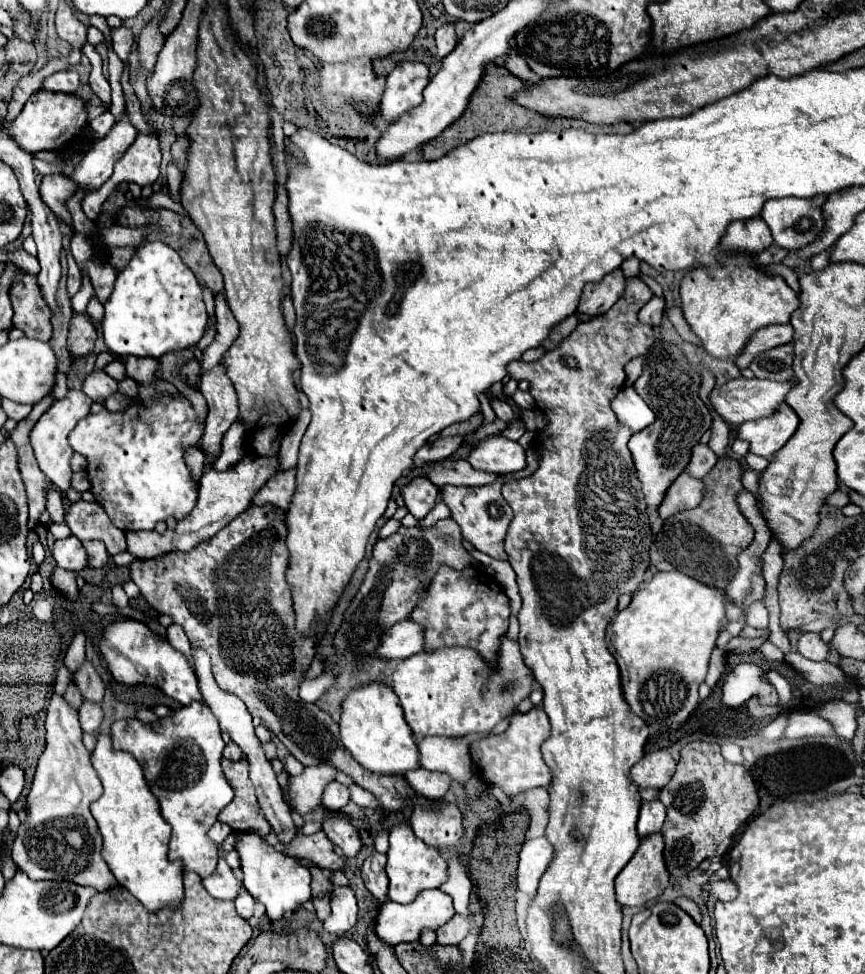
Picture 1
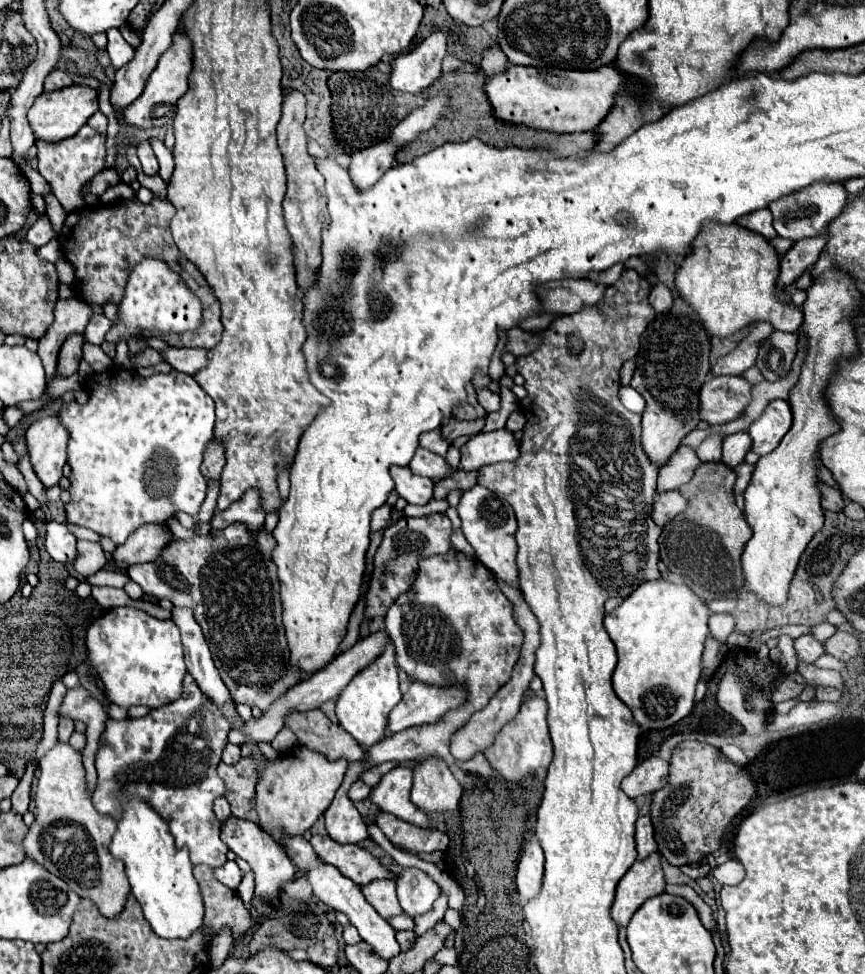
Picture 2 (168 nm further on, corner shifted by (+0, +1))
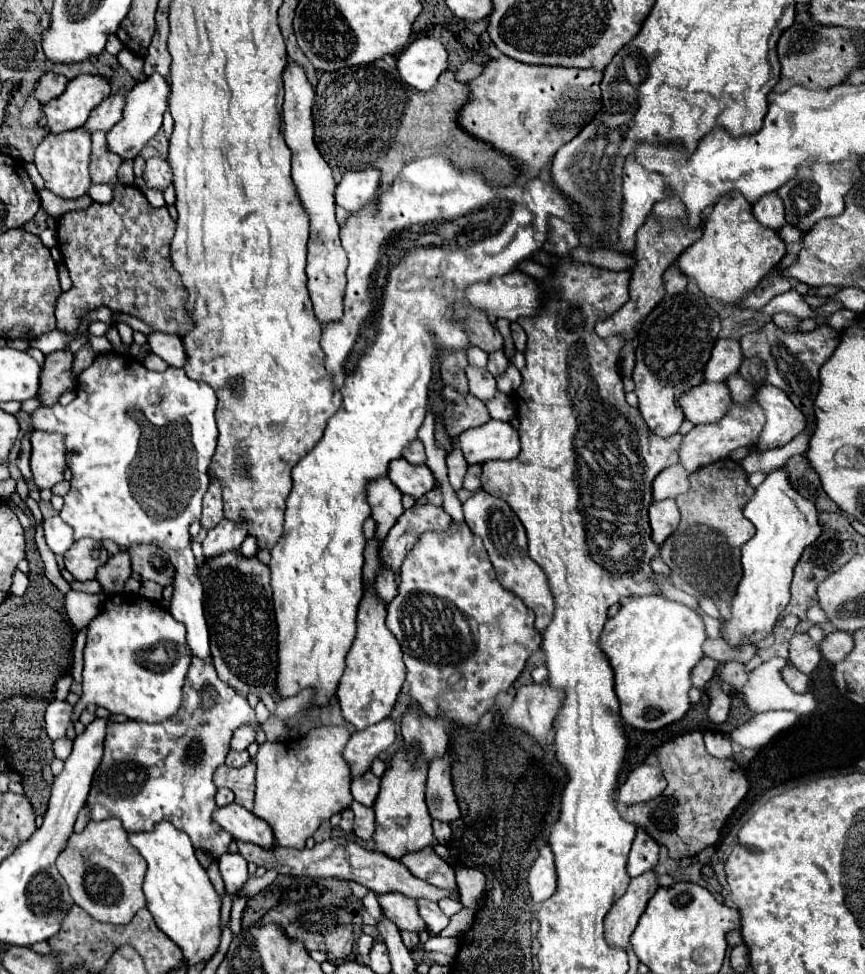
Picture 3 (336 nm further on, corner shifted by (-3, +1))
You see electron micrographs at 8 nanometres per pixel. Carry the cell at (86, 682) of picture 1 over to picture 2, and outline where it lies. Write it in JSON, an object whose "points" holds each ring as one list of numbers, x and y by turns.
{"points":[[74,687,66,693,58,717,68,717,74,721,84,721,86,723,86,747,84,747,84,769,86,769,86,791,92,795,96,787,96,767,94,767,94,755,98,749,98,739,104,731,104,723,108,719,102,703,92,697,84,687]]}

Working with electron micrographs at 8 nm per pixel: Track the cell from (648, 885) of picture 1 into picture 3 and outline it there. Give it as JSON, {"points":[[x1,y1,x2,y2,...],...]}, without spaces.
{"points":[[645,871,643,875,631,879,627,893,611,907,605,917,605,939,611,945,629,945,629,937,635,931,639,917,643,915,647,901,655,895,657,889,659,881,655,871]]}

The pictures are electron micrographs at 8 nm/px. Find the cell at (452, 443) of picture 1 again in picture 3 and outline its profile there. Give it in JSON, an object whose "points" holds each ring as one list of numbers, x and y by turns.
{"points":[[443,387,441,395,445,401,443,423,451,439,457,439,463,431,471,427,479,427,491,421,491,415,485,403,481,403,479,399,473,399,473,395,459,395,451,387]]}

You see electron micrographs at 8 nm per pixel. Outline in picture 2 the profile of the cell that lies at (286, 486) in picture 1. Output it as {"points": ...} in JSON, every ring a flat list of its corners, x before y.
{"points":[[256,489,246,491,226,511,216,511,210,521,210,531,222,531,232,523,244,523,248,531,258,531,264,525,264,509,260,507]]}

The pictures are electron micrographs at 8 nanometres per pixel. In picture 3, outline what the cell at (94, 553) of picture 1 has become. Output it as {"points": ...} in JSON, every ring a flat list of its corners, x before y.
{"points":[[79,539,65,555,65,569,77,581,89,581,89,579,95,579,97,569,105,565,107,559,109,559,109,553,101,541]]}

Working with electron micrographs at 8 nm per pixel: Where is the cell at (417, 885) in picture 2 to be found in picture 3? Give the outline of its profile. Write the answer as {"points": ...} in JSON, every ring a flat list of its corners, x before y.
{"points":[[421,897,421,899,417,899,417,907,419,907,419,915,425,919,427,929,433,935,439,935,439,931,449,925,449,917,443,915,443,911,439,909,439,905,435,901]]}

